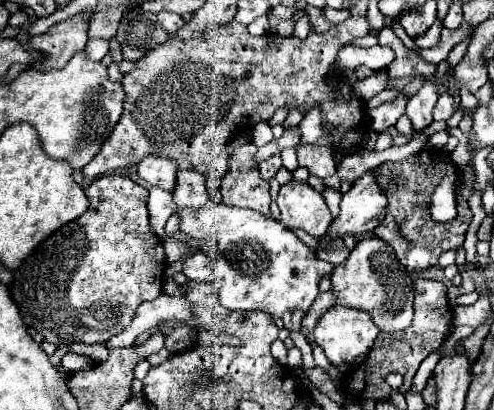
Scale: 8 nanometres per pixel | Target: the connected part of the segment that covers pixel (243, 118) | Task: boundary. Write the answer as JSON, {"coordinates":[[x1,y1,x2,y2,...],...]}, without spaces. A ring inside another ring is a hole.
{"coordinates":[[352,16,352,18,346,20,344,24,340,24,340,26,332,26,332,28,330,28,328,32,324,32,324,34,310,30,308,38,298,40,298,38,294,38,294,36,284,38,284,36,279,36,278,34,252,36,252,34,246,30,244,24,232,20,232,22,224,24,224,28,216,28,216,32,208,32,208,36,200,36,200,40,184,40,184,42,182,42,182,40,170,40,170,38,168,38,166,44,158,46,156,50,152,50,152,52,148,52,144,58,140,58,140,60,136,62,136,68,134,68,130,74,124,76,124,80,122,80,122,88,124,88,124,92,126,92,124,114,120,116,118,124,114,126,112,134,108,136,108,140,106,140,104,146,100,148,100,152,92,158,92,162,88,162,88,164,82,168,82,174,84,174,86,178,90,178,90,180,96,180,98,176,106,174,108,170,128,168,128,166,138,164,148,152,156,152,156,154,164,154,164,156,172,156,172,158,180,164,180,170,196,170,196,172,204,172,204,170,208,168,208,164,210,164,214,158,218,158,218,154,222,152,224,144,232,140,234,130,246,130,246,128,252,128,252,126,254,126,256,122,260,122,260,120,270,120,272,114,274,114,274,110,276,110,278,106,288,106,288,108,292,108,292,106,296,106,296,104,308,104,308,106,312,106,314,102,320,102,322,112,324,112,324,136,322,136,316,144,328,144,328,146,332,146,332,148,340,148,340,150,344,150,344,152,348,152,348,154,350,154,350,152,356,152,358,146,360,146,360,140,362,140,362,136,364,136,364,132,366,132,366,122,364,122,366,118,364,118,364,112,362,112,362,104,360,104,358,98,354,98,353,106,349,106,349,108,348,106,335,108,335,106,328,105,328,102,334,102,334,100,348,100,348,98,352,98,352,94,334,94,334,90,330,90,330,88,326,86,324,76,326,76,326,72,330,70,330,64,334,62,338,50,340,50,344,44,348,44,352,38,368,34,368,30,370,30,370,26,368,26,366,18]]}

